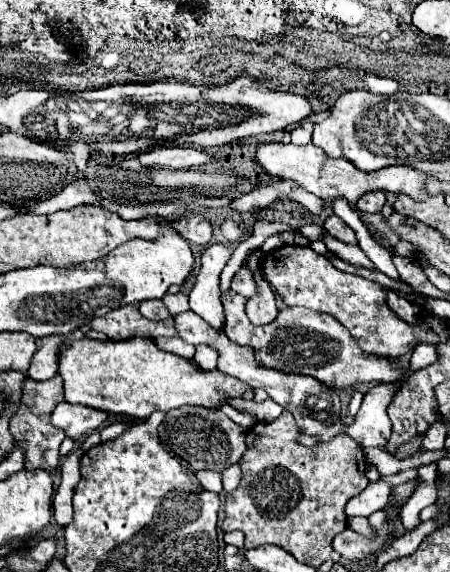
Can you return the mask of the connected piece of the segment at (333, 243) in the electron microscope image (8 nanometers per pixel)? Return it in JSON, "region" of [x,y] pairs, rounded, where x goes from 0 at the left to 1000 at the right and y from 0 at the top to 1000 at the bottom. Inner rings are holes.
{"region":[[[720,404],[720,411],[716,411],[716,421],[720,421],[724,432],[729,432],[733,439],[742,439],[756,453],[764,453],[764,456],[773,456],[773,460],[782,460],[782,463],[804,463],[804,467],[831,470],[827,456],[809,446],[809,439],[804,439],[796,428],[773,428],[773,425],[738,414],[738,411],[724,407],[724,404]]]}

